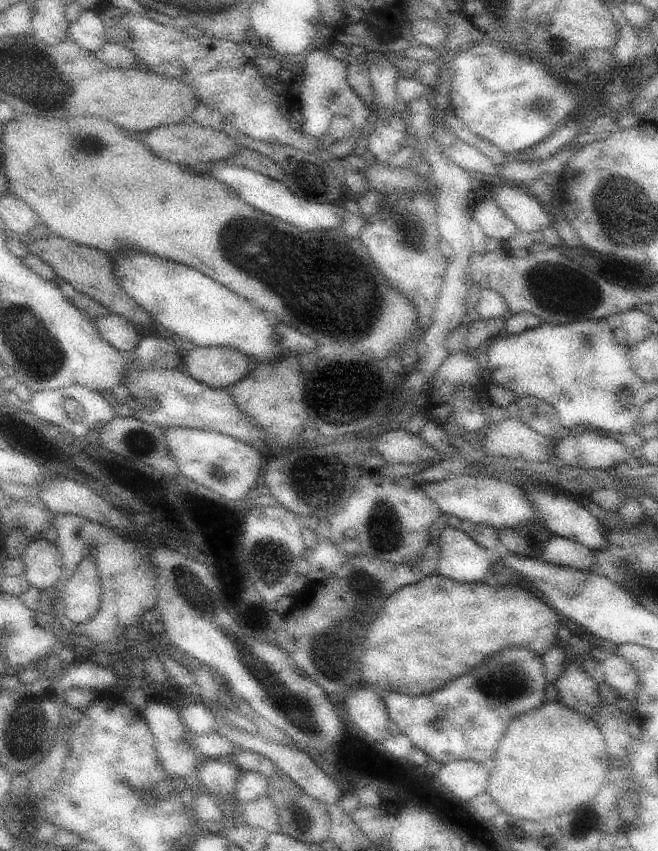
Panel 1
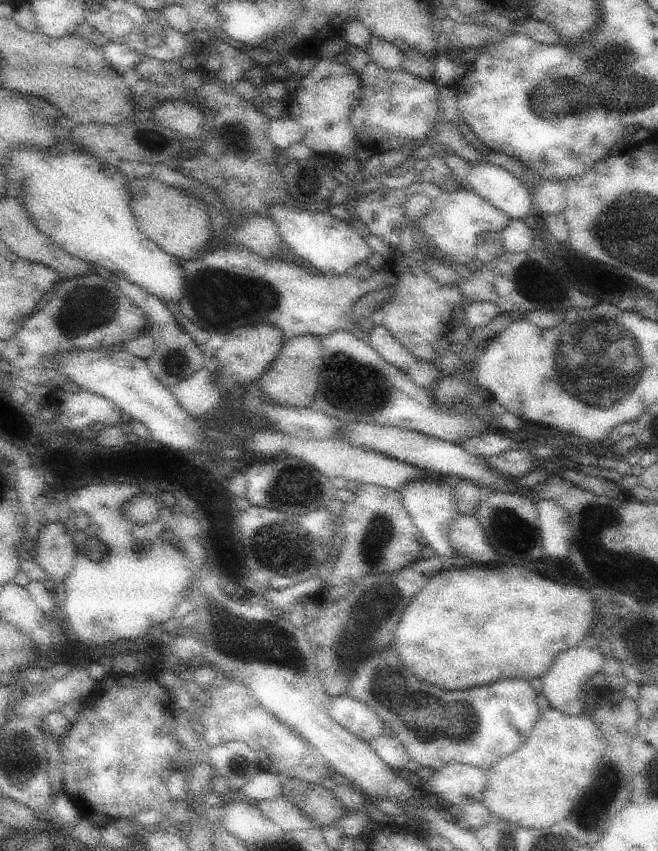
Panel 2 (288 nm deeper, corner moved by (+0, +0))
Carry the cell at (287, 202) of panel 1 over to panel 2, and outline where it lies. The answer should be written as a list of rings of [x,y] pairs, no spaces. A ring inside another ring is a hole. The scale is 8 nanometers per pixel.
[[[271,206],[269,208],[271,218],[277,222],[281,240],[285,246],[289,246],[299,258],[313,264],[317,270],[323,272],[323,276],[351,276],[355,274],[355,266],[365,262],[369,264],[373,250],[365,244],[365,238],[361,238],[351,224],[333,218],[325,208],[305,208],[305,206]]]

